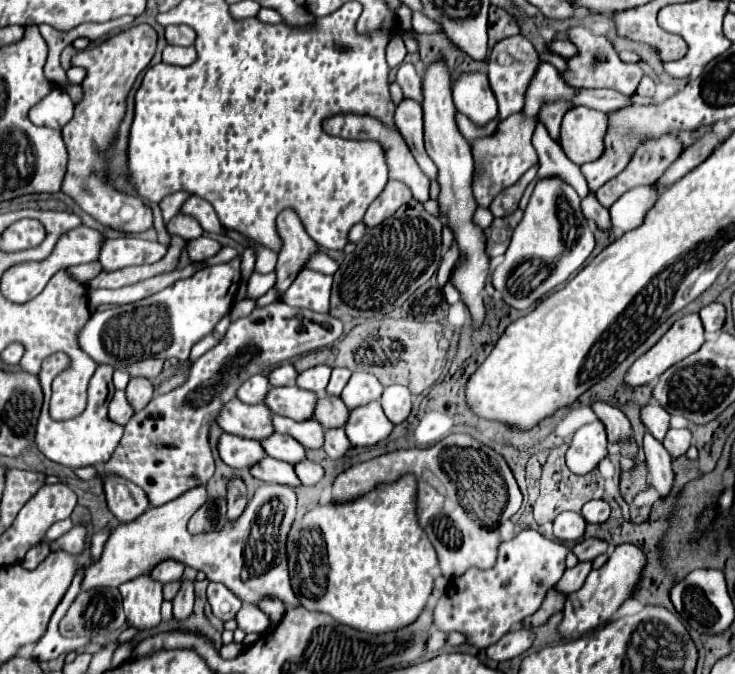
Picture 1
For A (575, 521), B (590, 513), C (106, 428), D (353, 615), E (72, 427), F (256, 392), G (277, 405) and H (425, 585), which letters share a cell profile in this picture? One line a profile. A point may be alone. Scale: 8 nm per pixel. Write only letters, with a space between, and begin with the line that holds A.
A
B
C E
D H
F
G

